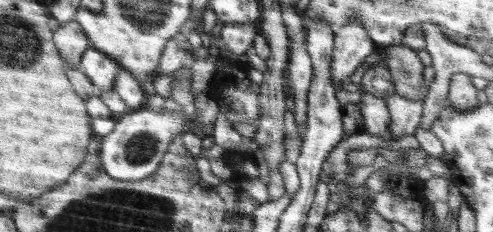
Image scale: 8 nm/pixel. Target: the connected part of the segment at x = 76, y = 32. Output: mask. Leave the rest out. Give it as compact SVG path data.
M75 19L55 28L54 43L61 58L68 64L79 65L81 55L91 47L83 27Z

